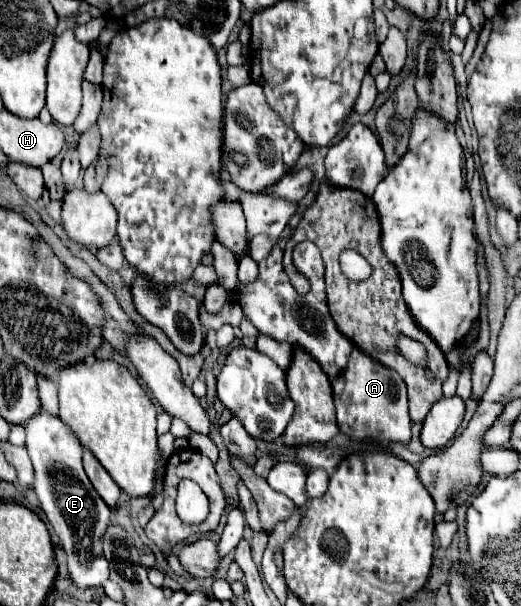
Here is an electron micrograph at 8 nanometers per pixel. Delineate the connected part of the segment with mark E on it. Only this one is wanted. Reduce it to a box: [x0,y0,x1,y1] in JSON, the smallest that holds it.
[23,408,111,588]

